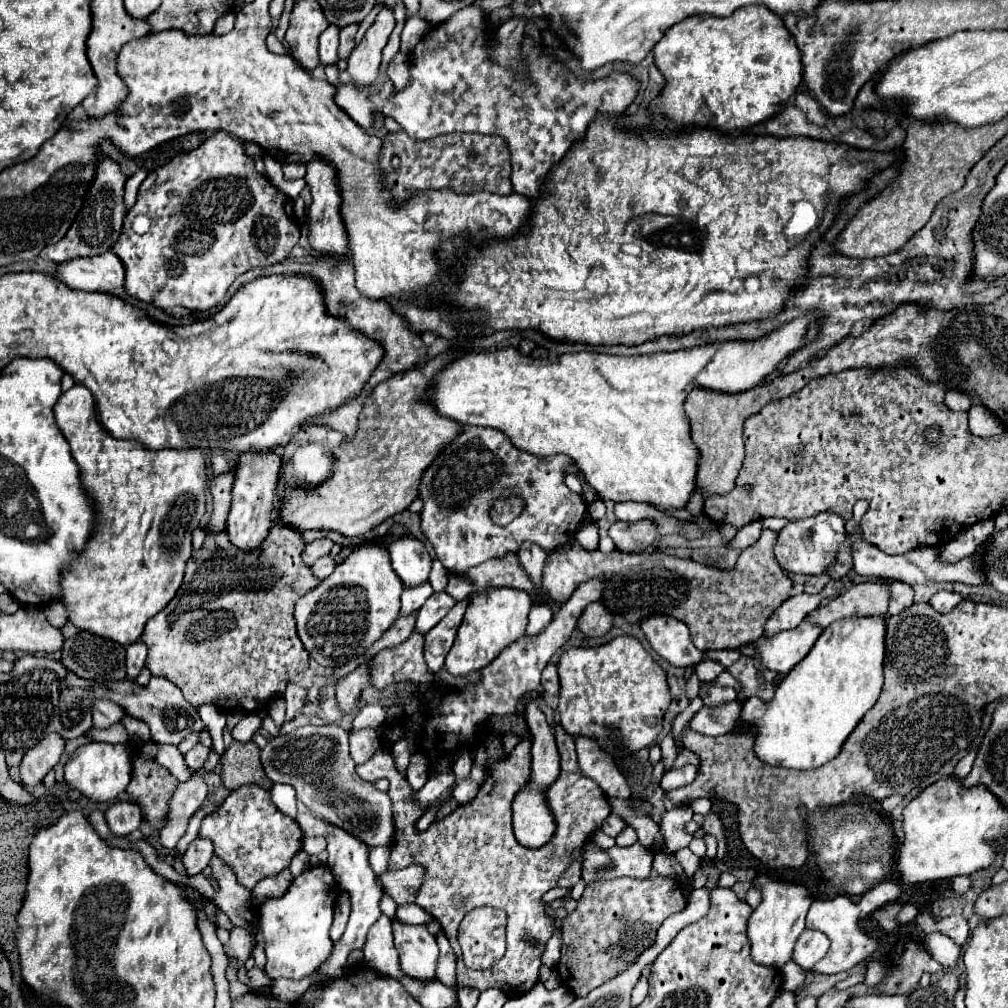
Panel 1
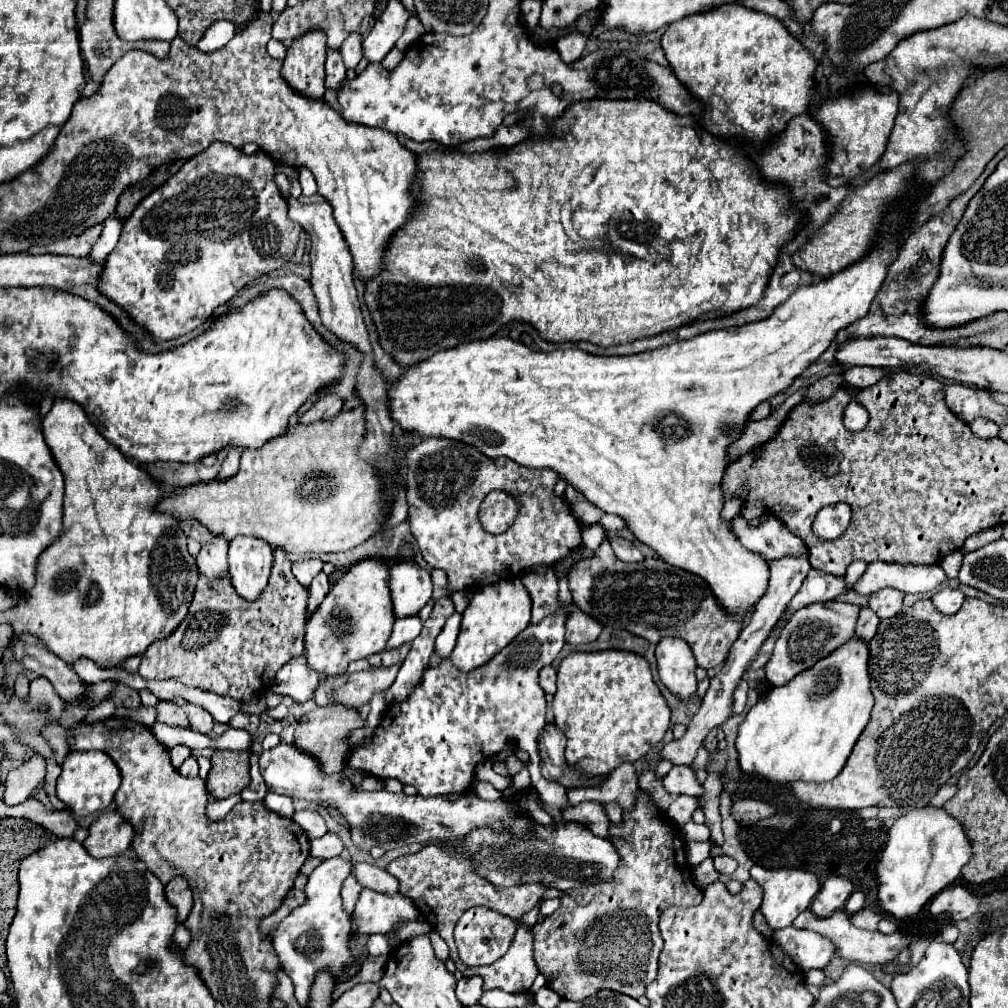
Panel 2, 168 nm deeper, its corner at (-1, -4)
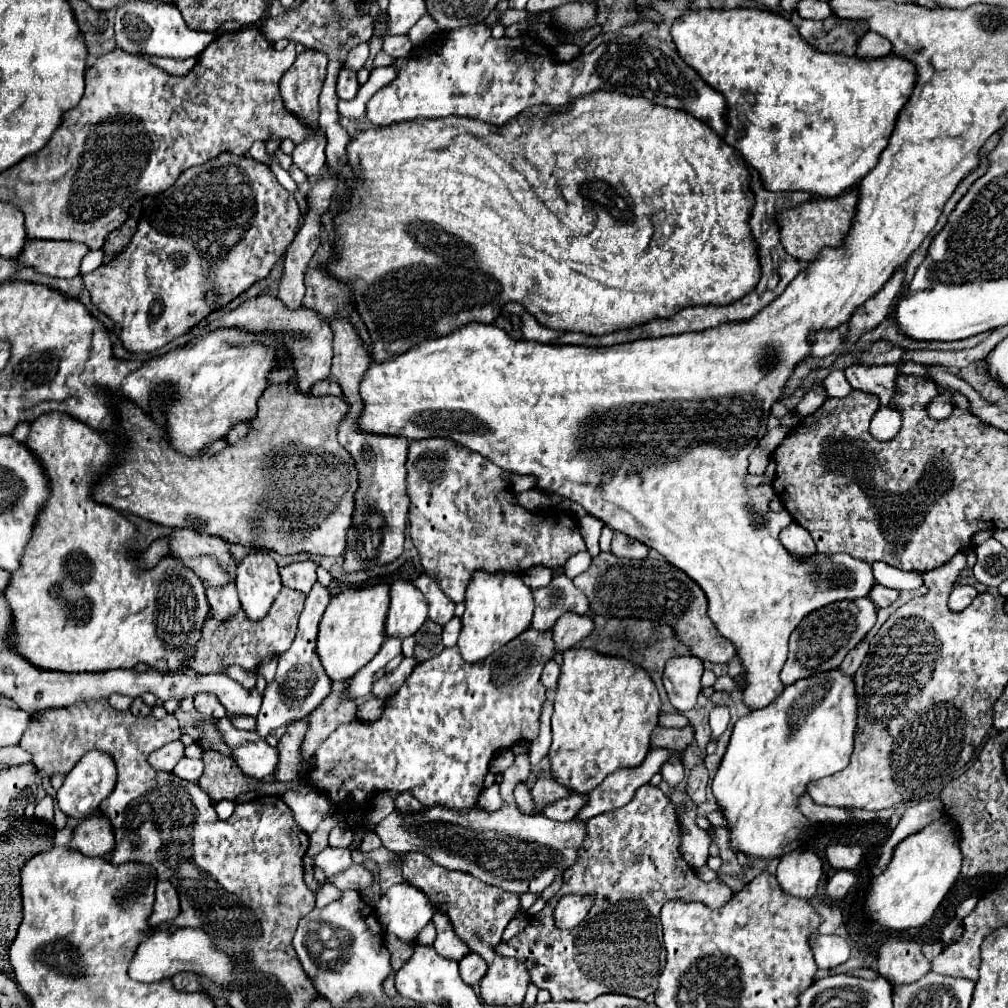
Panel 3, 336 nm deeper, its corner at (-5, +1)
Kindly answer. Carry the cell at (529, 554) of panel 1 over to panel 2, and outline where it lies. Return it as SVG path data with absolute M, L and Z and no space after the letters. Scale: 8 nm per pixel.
M551 566L529 568L521 576L521 582L533 600L533 618L531 618L533 624L537 624L549 614L555 614L557 610L565 610L565 612L571 610L571 606L559 606L557 602L557 576Z

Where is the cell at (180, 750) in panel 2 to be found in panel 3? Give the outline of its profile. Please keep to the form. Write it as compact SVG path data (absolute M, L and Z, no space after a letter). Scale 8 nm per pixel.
M173 741L169 745L163 745L161 749L155 749L149 755L149 765L157 771L171 771L181 757L183 757L183 745L179 741Z

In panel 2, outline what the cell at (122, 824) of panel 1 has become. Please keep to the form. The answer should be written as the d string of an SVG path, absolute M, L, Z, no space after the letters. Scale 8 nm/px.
M109 810L91 824L89 838L83 842L83 846L95 858L119 856L131 846L133 834L133 824L125 822L125 818L117 814L117 810Z

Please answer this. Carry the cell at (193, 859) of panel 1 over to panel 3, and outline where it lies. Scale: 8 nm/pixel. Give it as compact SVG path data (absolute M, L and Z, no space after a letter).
M159 881L155 887L155 905L149 925L171 923L179 915L179 897L169 881Z

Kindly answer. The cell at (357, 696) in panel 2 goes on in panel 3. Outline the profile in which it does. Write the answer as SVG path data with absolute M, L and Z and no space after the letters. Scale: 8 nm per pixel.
M343 681L333 683L333 691L329 697L311 713L309 717L309 731L305 733L305 739L301 743L301 759L311 757L315 749L343 723L349 723L355 717L357 705L355 701L341 701L337 699L343 693Z

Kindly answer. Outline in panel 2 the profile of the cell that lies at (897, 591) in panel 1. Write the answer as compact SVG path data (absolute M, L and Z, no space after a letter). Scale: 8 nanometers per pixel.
M883 588L869 596L869 608L877 612L879 618L893 618L901 612L905 594L895 588Z

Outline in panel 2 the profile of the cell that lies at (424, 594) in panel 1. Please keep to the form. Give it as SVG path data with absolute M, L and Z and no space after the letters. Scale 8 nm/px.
M419 616L417 618L397 618L393 626L393 634L387 642L387 648L397 648L405 642L411 642L421 632L421 626L423 626L423 620Z

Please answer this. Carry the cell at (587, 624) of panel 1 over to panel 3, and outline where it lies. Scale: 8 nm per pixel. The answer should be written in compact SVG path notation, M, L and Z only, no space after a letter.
M565 613L555 625L553 625L553 643L555 653L563 653L577 645L583 637L587 637L593 631L593 621L587 615L573 615Z

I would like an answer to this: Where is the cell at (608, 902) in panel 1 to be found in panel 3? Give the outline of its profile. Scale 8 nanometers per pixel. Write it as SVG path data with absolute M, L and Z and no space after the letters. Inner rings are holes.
M639 787L635 797L625 807L601 813L587 821L587 839L577 853L577 861L565 869L561 891L547 901L543 911L529 919L527 927L519 935L515 935L509 943L499 943L495 953L521 961L529 969L531 983L537 985L537 989L547 989L551 1001L591 1001L603 993L621 993L645 999L657 991L659 975L665 967L665 945L659 921L661 907L671 899L681 899L689 903L699 901L707 907L719 909L733 895L733 891L721 879L711 883L701 881L693 867L689 867L681 857L679 843L681 829L669 797L663 795L659 787ZM567 893L597 893L597 903L581 925L569 931L561 931L553 921L553 909L561 895Z

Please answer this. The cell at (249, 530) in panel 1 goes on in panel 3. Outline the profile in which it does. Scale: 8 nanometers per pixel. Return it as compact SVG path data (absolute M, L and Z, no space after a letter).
M267 553L247 555L237 567L237 593L249 621L261 621L283 589L277 563Z

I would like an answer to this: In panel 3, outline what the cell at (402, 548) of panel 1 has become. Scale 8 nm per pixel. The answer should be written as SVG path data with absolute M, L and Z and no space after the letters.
M395 581L391 585L391 605L385 619L387 637L409 637L419 631L427 619L427 601L409 581Z

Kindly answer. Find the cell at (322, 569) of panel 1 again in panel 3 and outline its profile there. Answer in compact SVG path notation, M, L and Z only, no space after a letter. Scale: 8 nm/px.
M315 583L311 593L305 599L305 609L299 617L295 641L289 647L289 651L285 651L279 657L279 667L277 667L275 679L271 683L267 683L267 687L263 691L263 705L257 715L257 733L261 737L267 737L271 731L275 731L281 725L289 725L293 721L309 717L313 713L313 709L317 709L317 705L321 705L321 701L331 693L331 679L323 671L323 665L317 657L317 649L315 649L319 621L327 609L327 605L329 605L327 587Z

